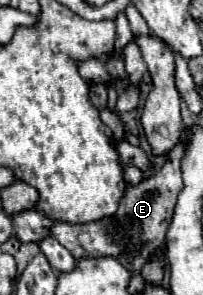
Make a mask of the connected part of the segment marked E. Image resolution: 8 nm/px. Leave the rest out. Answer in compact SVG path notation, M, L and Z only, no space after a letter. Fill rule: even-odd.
M178 143L164 167L148 177L142 179L138 185L128 185L124 191L124 197L120 199L120 207L112 217L104 217L100 221L92 223L56 223L52 227L52 237L56 237L76 259L86 257L118 257L120 263L132 273L140 273L144 263L148 263L158 249L164 249L164 237L168 231L168 225L172 221L176 197L182 189L182 175L180 175L180 161L184 155L184 143Z

